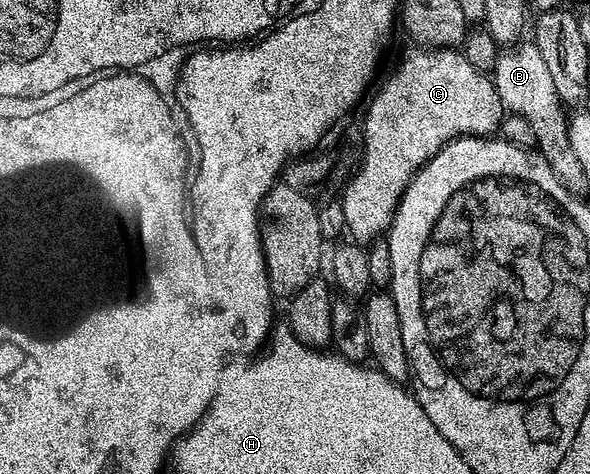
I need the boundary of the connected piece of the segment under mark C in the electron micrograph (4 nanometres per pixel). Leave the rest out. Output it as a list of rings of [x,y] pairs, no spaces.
[[[418,45],[408,46],[408,51],[399,59],[399,64],[388,73],[378,84],[379,92],[375,96],[370,96],[371,104],[367,107],[367,112],[363,115],[363,147],[361,146],[361,158],[354,168],[353,174],[346,180],[347,188],[341,194],[341,202],[343,204],[343,226],[349,232],[350,238],[360,245],[370,244],[373,240],[382,236],[384,232],[390,228],[391,222],[395,219],[395,210],[399,208],[401,197],[405,193],[407,186],[411,184],[411,178],[416,175],[422,167],[424,167],[430,159],[440,151],[446,143],[452,143],[455,139],[461,139],[468,135],[478,135],[480,137],[491,137],[500,130],[505,114],[505,108],[501,97],[495,88],[494,78],[486,71],[478,71],[473,69],[473,65],[469,65],[469,61],[464,57],[462,50],[452,49],[450,47],[421,47]]]

